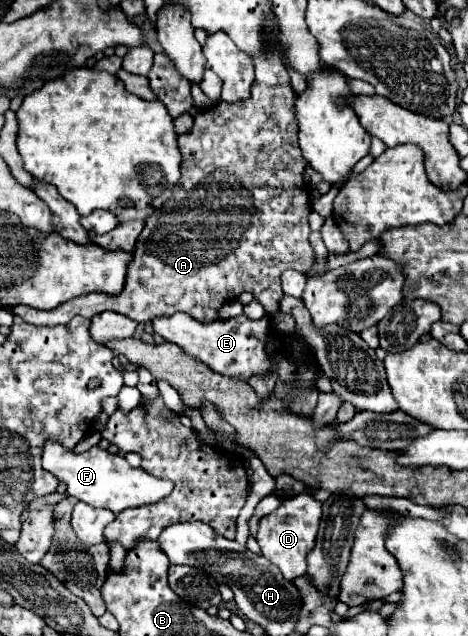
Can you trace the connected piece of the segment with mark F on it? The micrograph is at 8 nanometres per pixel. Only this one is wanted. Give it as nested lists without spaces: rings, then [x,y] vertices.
[[[44,441],[42,453],[42,467],[52,473],[60,483],[66,483],[68,495],[92,505],[92,507],[106,507],[112,513],[120,513],[128,507],[148,505],[164,499],[172,491],[172,481],[158,479],[144,469],[134,469],[122,455],[112,455],[108,449],[90,447],[84,453],[74,453],[72,449],[64,449],[64,445],[56,441]]]

